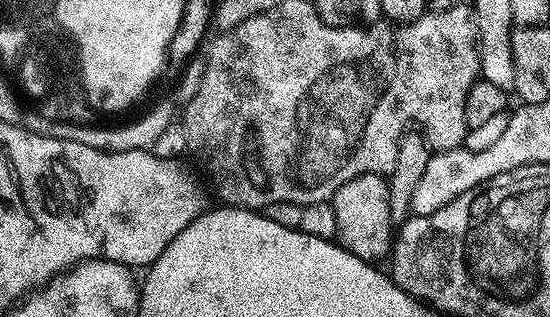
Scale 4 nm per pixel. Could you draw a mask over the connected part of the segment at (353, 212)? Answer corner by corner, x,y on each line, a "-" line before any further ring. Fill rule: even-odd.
380,175
352,177
334,194
336,239
345,251
351,251
366,263
385,260
392,250
392,220
390,217
390,188
-
391,227
391,231
390,231

